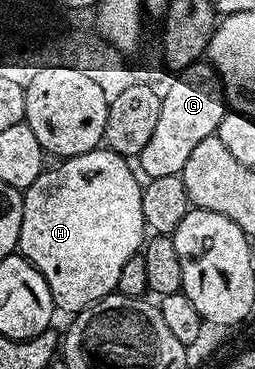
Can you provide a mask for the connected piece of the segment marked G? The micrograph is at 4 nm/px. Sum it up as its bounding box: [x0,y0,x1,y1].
[139,62,227,180]

